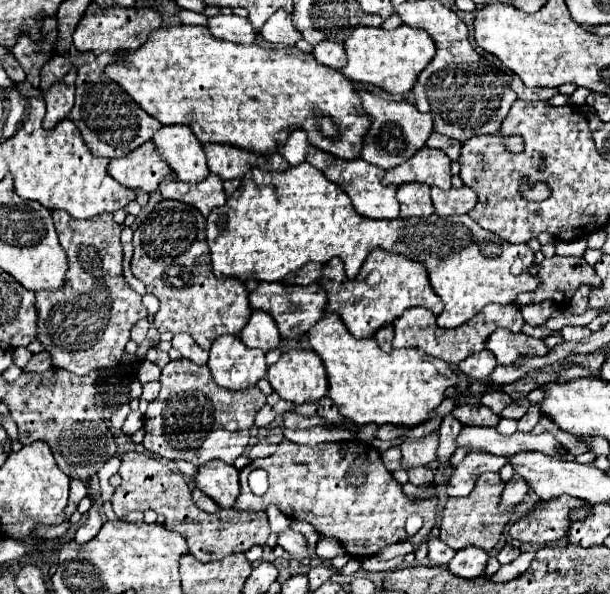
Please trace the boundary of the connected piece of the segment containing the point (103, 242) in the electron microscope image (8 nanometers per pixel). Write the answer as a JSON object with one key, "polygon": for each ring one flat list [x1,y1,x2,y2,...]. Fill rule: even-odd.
{"polygon":[[53,211,55,229,59,235,59,243,67,253,69,269,67,279,57,291,35,293,35,305,39,313,37,321,37,339,43,343,45,351,51,355,51,365,67,369,75,375,85,375,95,369,115,367,125,353,125,345,129,341,131,327,147,317,147,309,141,303,141,295,137,295,123,277,123,247,119,241,121,227,113,221,111,213,101,213,91,219,77,221,67,211]]}

